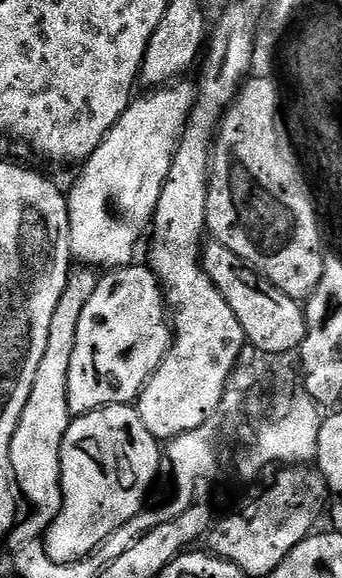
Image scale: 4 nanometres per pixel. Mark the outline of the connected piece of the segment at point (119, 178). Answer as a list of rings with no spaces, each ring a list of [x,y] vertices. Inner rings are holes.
[[[188,82],[137,95],[98,150],[88,157],[80,181],[67,193],[72,254],[84,263],[81,265],[115,270],[133,263],[136,243],[144,227],[153,223],[166,174],[170,174],[180,136],[196,105],[197,85],[184,83]]]

